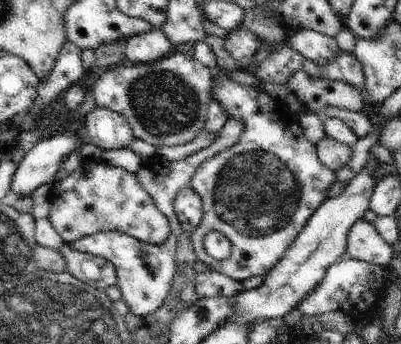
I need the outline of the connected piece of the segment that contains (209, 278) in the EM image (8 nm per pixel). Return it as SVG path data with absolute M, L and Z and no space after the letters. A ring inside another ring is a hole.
M212 269L204 273L198 273L194 280L194 288L196 288L198 299L222 296L236 297L236 295L243 291L239 281Z

